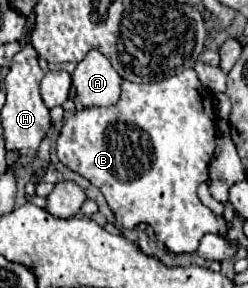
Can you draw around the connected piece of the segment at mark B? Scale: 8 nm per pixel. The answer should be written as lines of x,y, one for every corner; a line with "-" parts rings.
187,69
161,83
137,85
123,81
121,97
109,107
89,107
71,115
57,139
57,157
71,171
89,179
105,195
117,223
125,229
133,229
139,223
147,223
155,229
157,239
173,253
195,253
199,239
205,233
227,233
225,217
215,215
197,197
197,187
207,179
209,161
217,147
215,133
215,109
213,99
197,79
195,69

